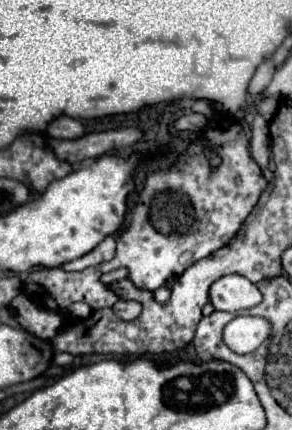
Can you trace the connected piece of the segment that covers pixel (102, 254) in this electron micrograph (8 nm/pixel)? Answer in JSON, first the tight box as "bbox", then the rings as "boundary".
{"bbox":[60,236,116,272],"boundary":[[[108,236],[108,238],[106,238],[104,242],[100,242],[92,252],[88,252],[88,254],[82,256],[82,258],[76,258],[76,260],[72,260],[72,262],[66,262],[66,264],[62,264],[60,268],[66,270],[66,272],[70,272],[70,270],[84,270],[84,268],[88,268],[88,266],[98,266],[98,264],[102,264],[102,262],[112,260],[114,254],[116,254],[116,240],[114,240],[112,236]]]}

